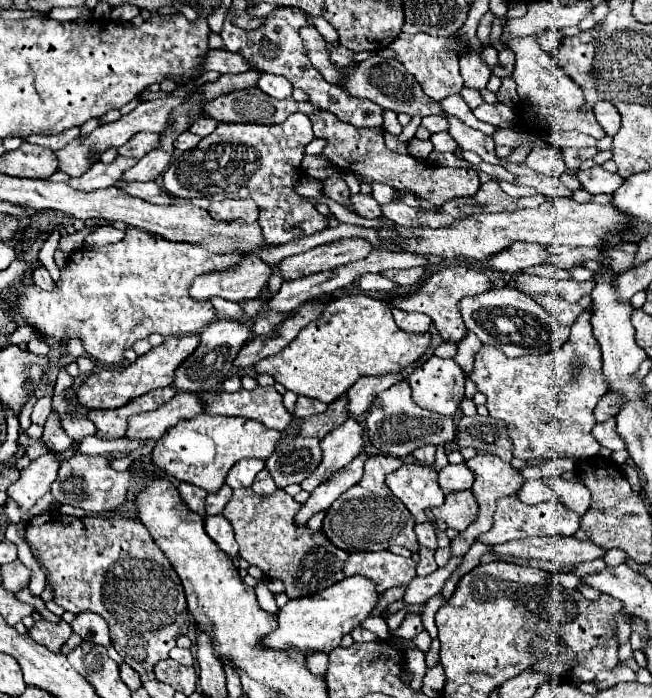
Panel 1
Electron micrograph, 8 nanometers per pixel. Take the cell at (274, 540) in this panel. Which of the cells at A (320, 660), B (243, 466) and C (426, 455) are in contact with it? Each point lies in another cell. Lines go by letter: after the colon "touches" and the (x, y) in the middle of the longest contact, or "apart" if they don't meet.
A: apart
B: touches (242, 488)
C: apart

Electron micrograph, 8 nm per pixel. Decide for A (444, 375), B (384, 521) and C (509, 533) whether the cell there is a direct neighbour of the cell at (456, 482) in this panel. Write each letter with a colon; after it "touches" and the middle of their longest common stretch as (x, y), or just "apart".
A: apart
B: apart
C: apart

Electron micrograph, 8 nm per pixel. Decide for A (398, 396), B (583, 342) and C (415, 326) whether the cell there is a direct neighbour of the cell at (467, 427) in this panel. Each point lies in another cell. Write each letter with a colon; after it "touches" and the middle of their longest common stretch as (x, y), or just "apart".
A: touches (456, 430)
B: touches (507, 429)
C: apart

